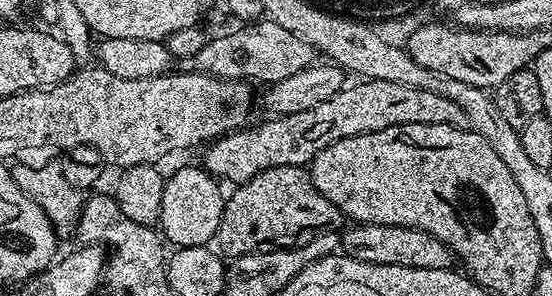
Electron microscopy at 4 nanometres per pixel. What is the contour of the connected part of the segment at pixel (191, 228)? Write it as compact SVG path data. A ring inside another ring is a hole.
M195 165L181 166L172 177L168 176L163 182L165 195L161 195L158 228L170 244L172 241L172 246L181 249L214 242L223 214L225 193L219 190L220 182L206 169Z

